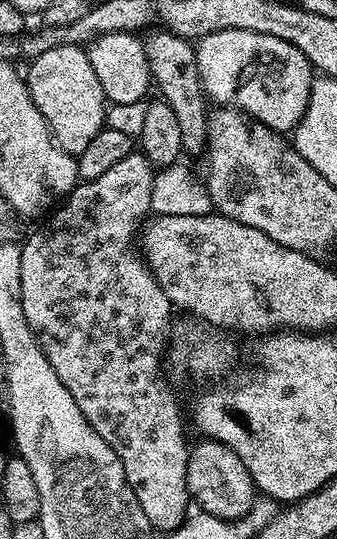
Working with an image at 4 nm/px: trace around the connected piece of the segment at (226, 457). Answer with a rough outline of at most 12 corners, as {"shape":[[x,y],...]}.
{"shape":[[219,441],[187,459],[200,511],[239,520],[257,499],[245,464]]}

